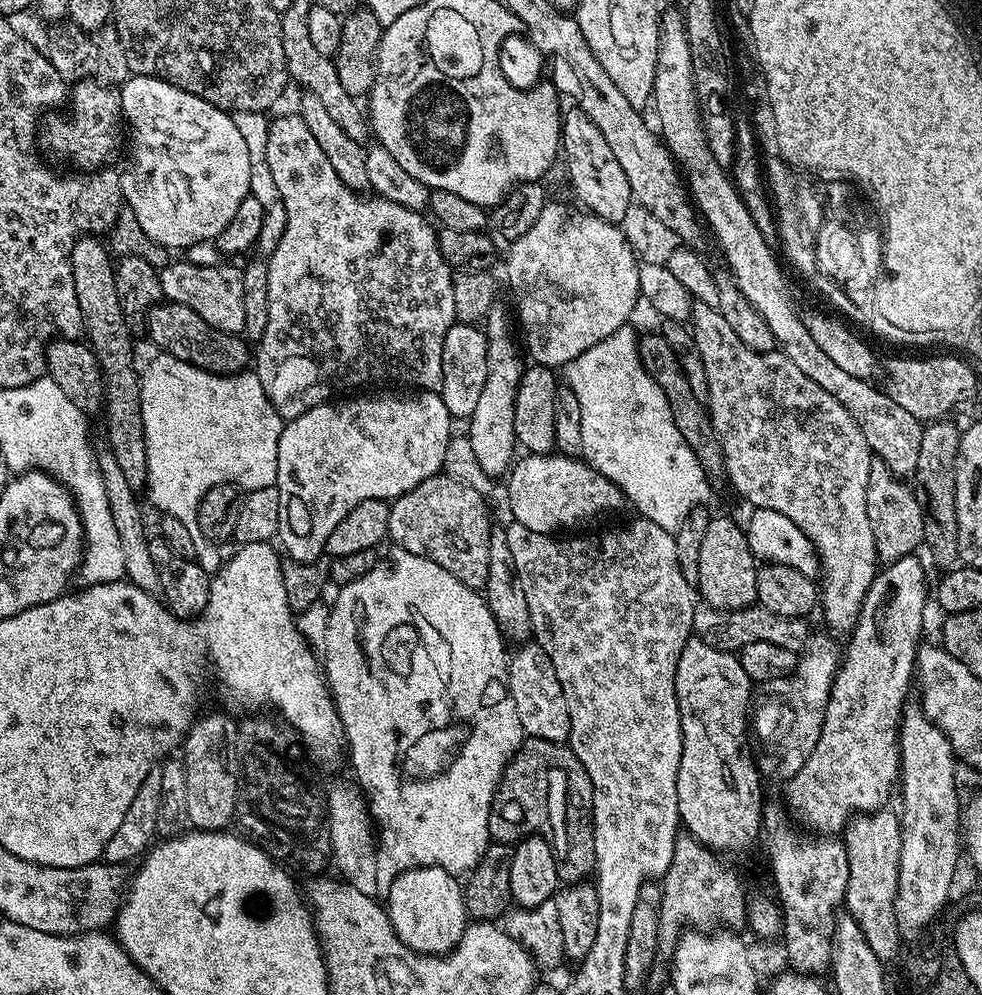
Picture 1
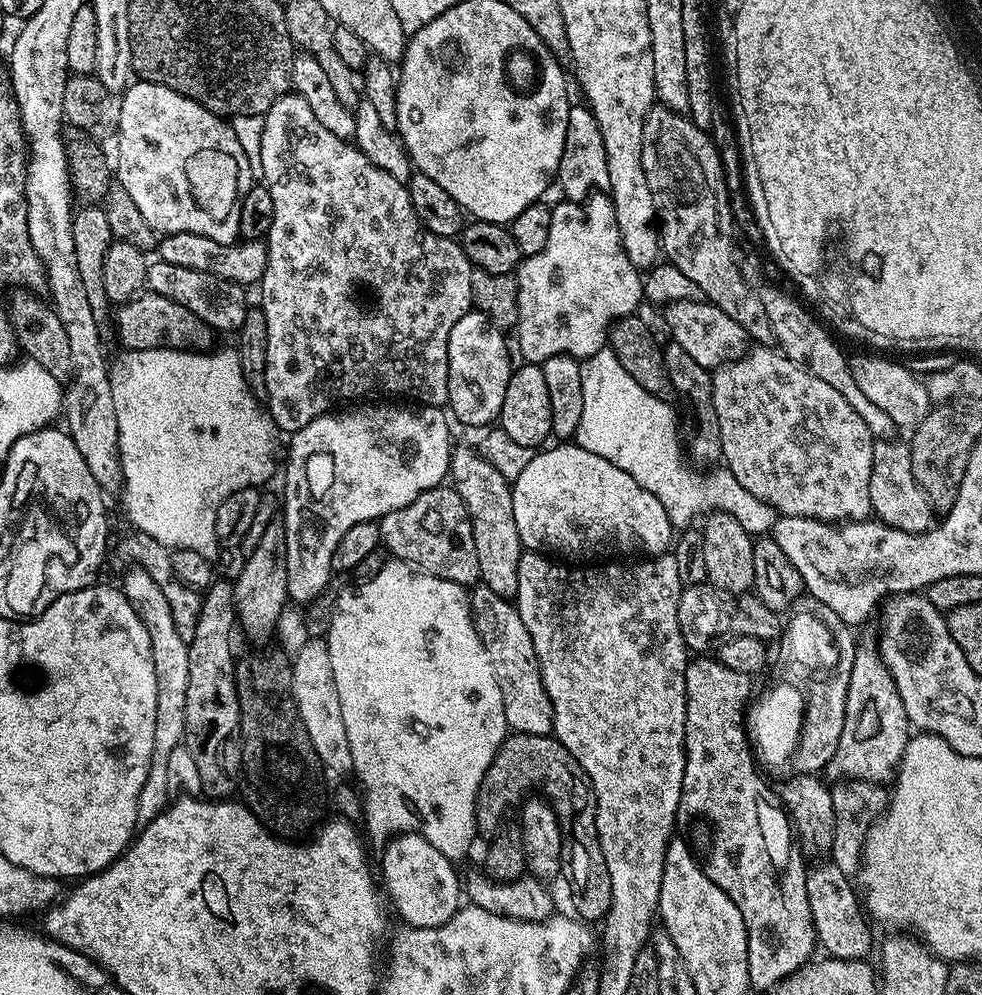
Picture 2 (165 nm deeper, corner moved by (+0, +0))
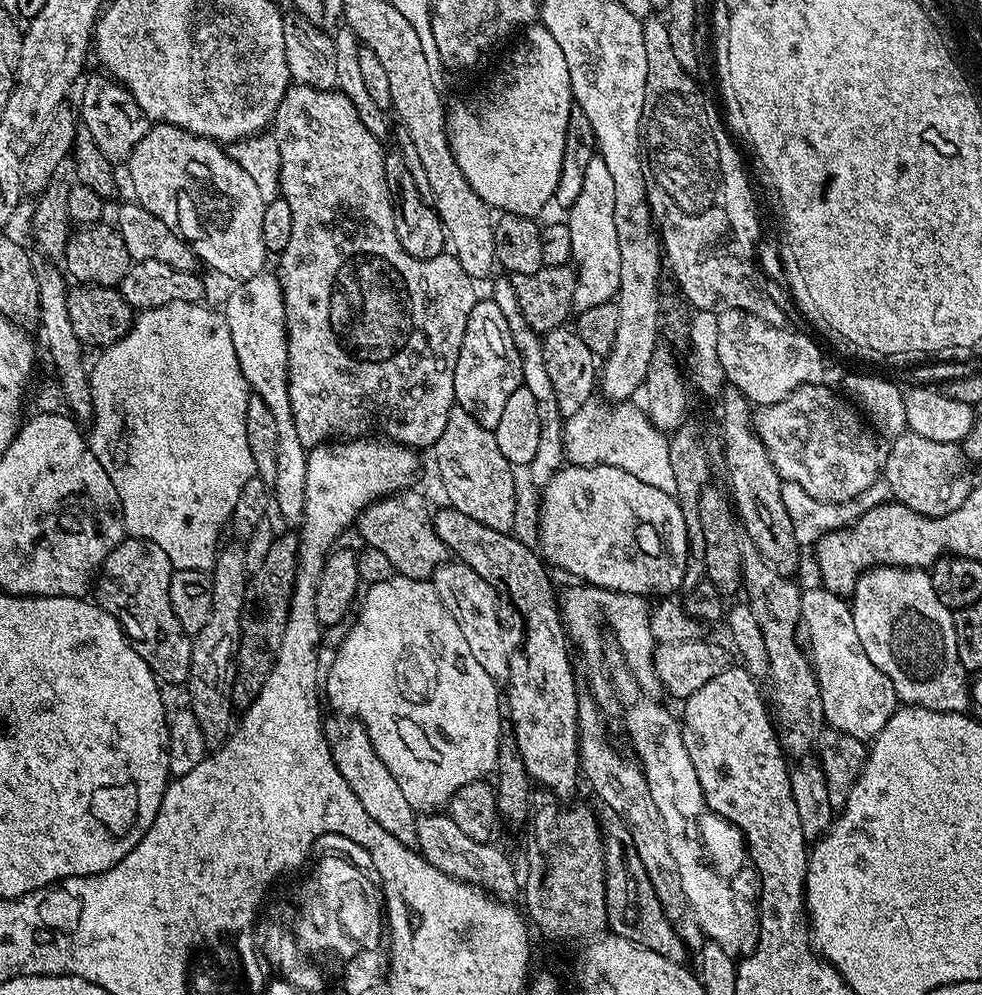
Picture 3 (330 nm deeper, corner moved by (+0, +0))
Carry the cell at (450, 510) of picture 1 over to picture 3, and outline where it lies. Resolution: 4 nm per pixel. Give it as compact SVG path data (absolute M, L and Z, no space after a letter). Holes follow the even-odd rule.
M416 490L393 494L364 509L358 517L359 528L363 543L374 550L382 550L401 576L428 580L440 565L449 563L450 551L436 533L433 513L428 513L427 502Z

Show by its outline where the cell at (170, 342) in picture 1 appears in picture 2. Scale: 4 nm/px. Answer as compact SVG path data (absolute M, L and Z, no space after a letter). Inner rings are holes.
M141 290L130 299L123 301L116 312L116 332L120 335L123 347L128 350L150 350L151 348L183 348L196 346L206 333L206 325L186 306L178 306L162 294Z

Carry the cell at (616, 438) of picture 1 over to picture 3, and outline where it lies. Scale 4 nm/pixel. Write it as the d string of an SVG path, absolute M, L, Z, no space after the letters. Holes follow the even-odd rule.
M589 402L578 410L578 414L567 417L564 423L564 452L569 456L572 464L605 464L618 466L626 470L626 474L634 474L634 478L642 478L646 486L654 486L671 496L676 495L673 467L670 466L668 457L669 437L652 424L647 411L643 407L635 408L632 402L616 402L607 408L604 404Z

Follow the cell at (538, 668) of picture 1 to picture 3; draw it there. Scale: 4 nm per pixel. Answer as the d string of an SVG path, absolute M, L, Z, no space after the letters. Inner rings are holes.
M449 562L440 565L430 577L430 583L435 588L438 598L447 604L452 617L462 630L462 638L470 645L470 654L497 682L504 682L513 675L512 656L508 653L508 640L504 637L504 624L500 621L500 600L496 588L482 578L469 564Z

